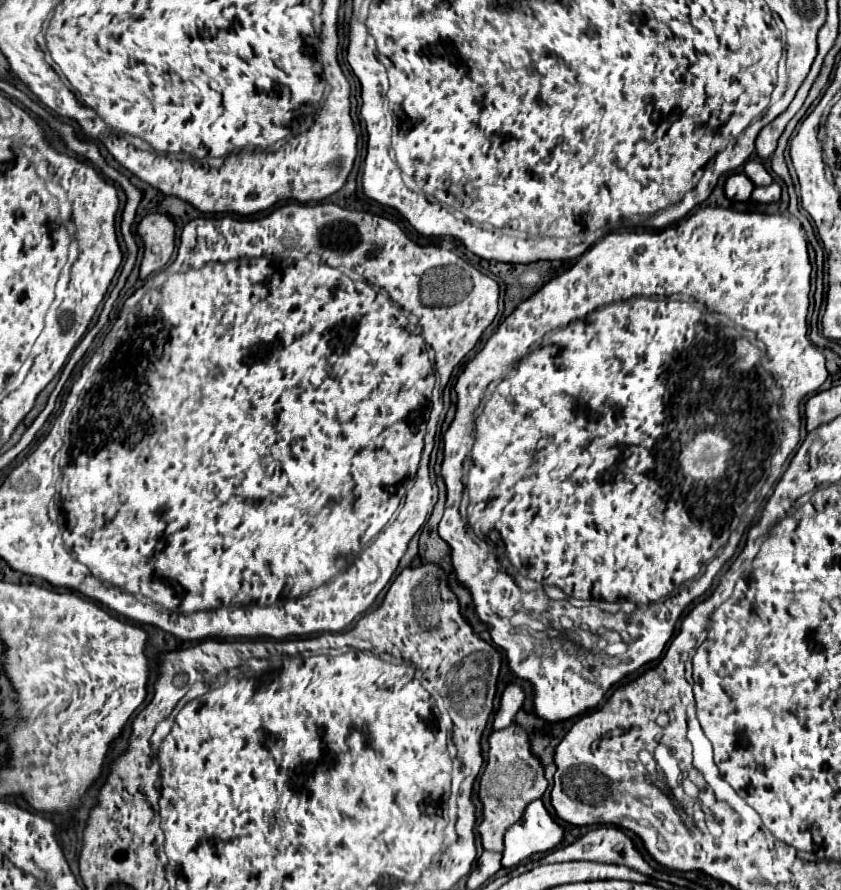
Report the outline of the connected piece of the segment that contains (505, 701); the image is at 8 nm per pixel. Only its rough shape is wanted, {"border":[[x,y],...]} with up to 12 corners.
{"border":[[509,685],[499,701],[493,731],[513,723],[525,701],[519,685]]}

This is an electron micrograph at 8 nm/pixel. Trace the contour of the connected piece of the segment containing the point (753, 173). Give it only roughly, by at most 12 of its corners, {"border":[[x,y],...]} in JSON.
{"border":[[747,161],[743,171],[757,185],[771,185],[763,163]]}

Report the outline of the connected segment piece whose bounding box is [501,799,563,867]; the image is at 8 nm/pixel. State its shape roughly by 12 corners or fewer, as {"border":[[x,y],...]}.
{"border":[[543,801],[505,833],[503,867],[563,841]]}

